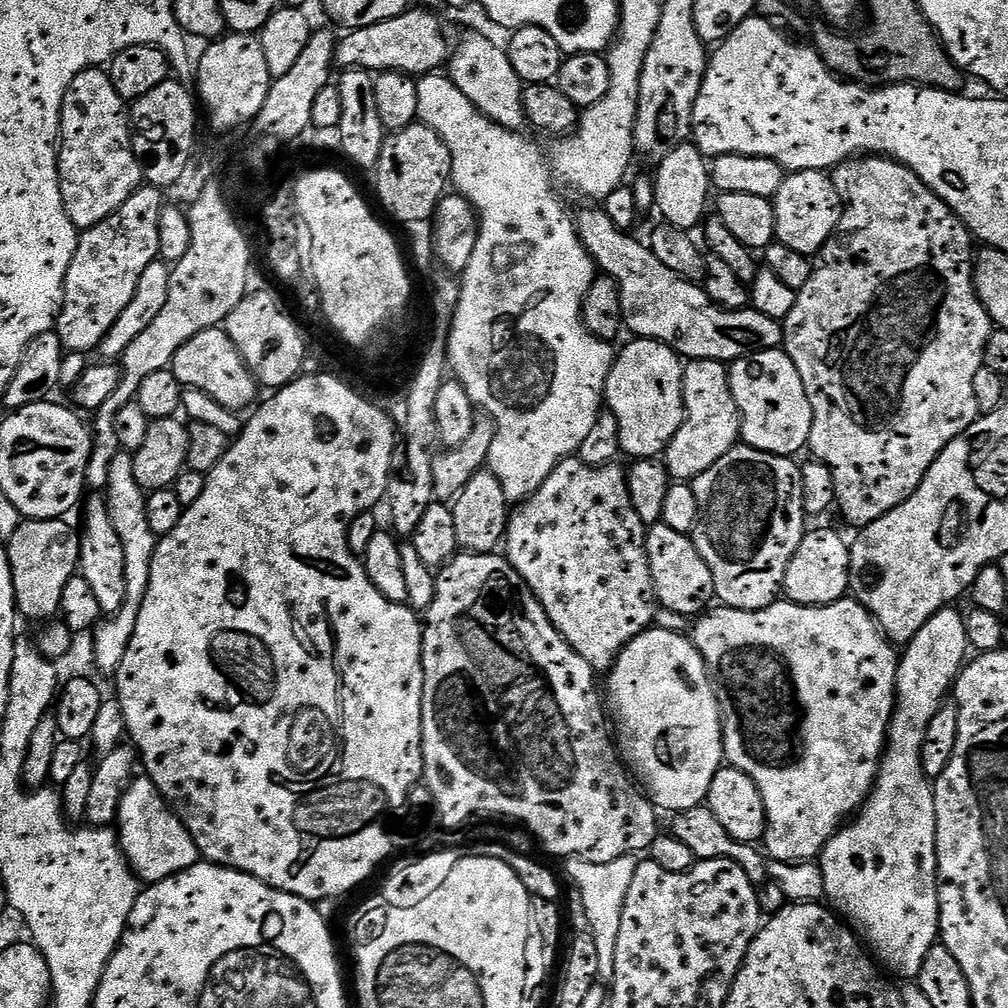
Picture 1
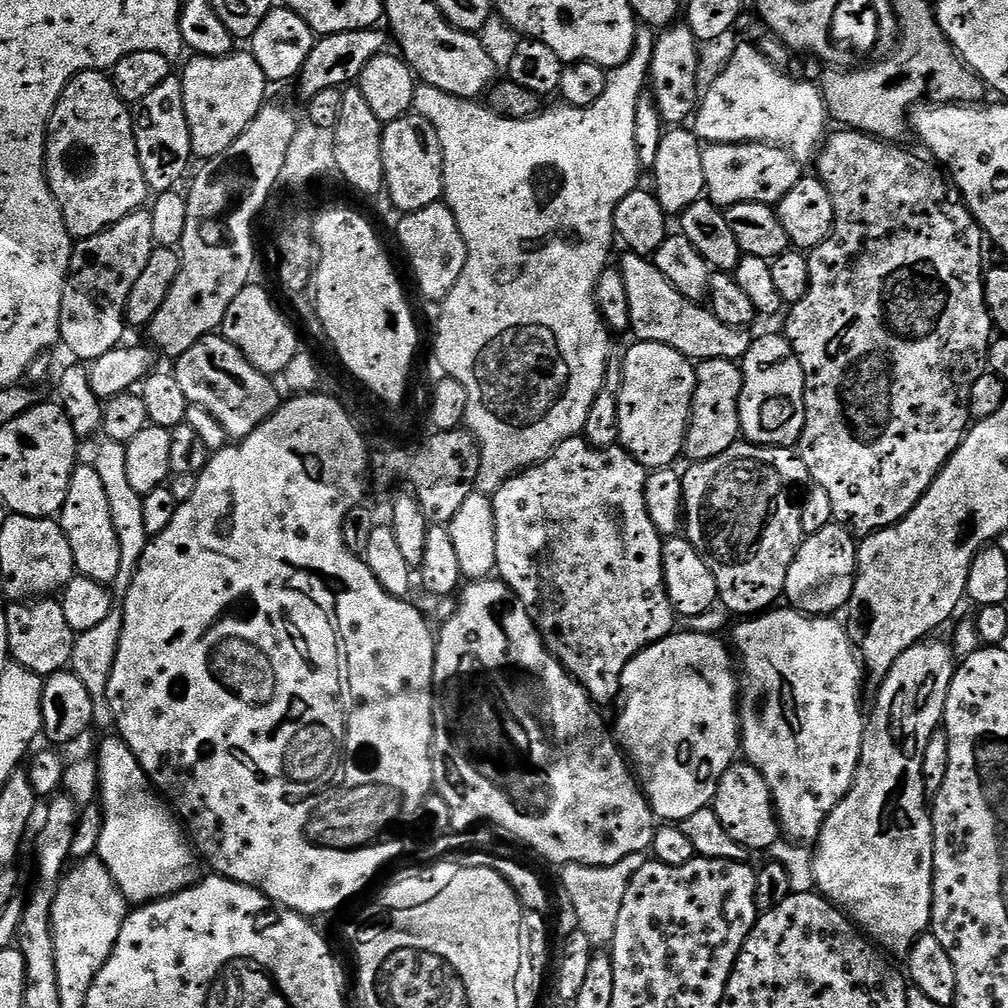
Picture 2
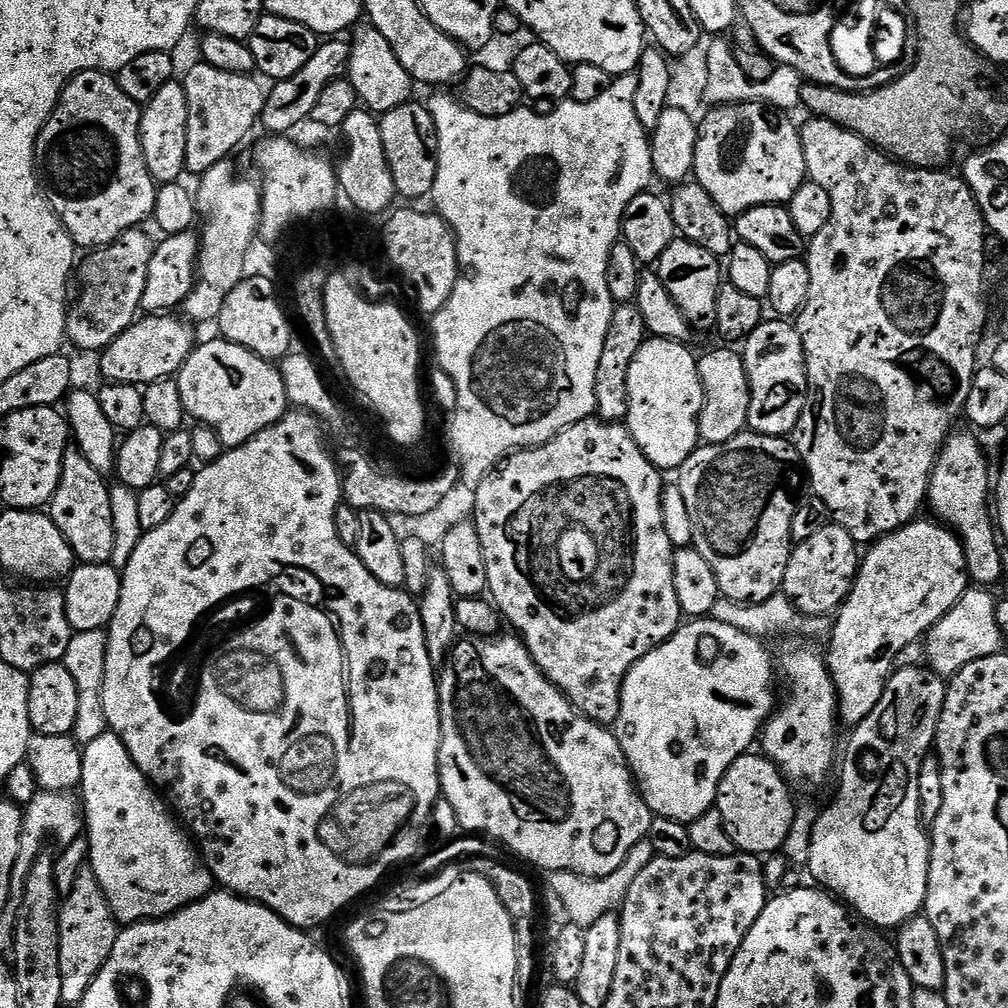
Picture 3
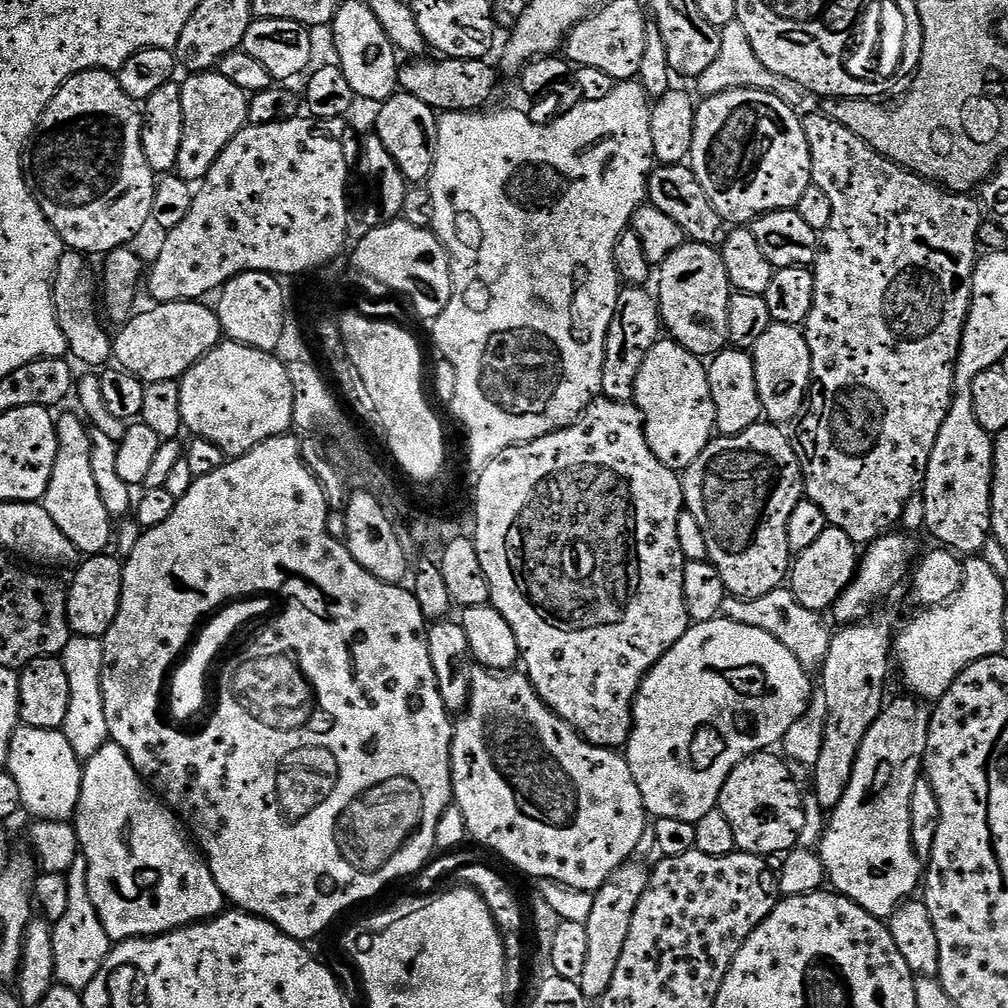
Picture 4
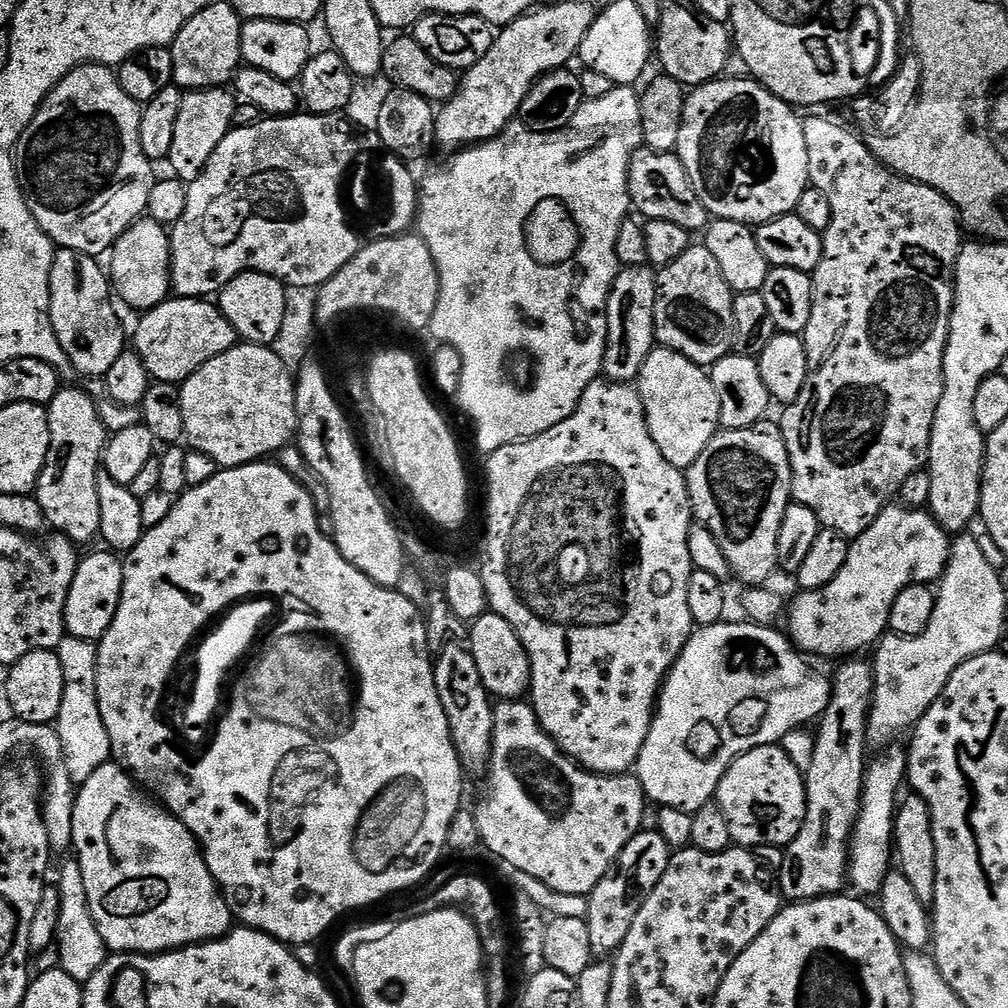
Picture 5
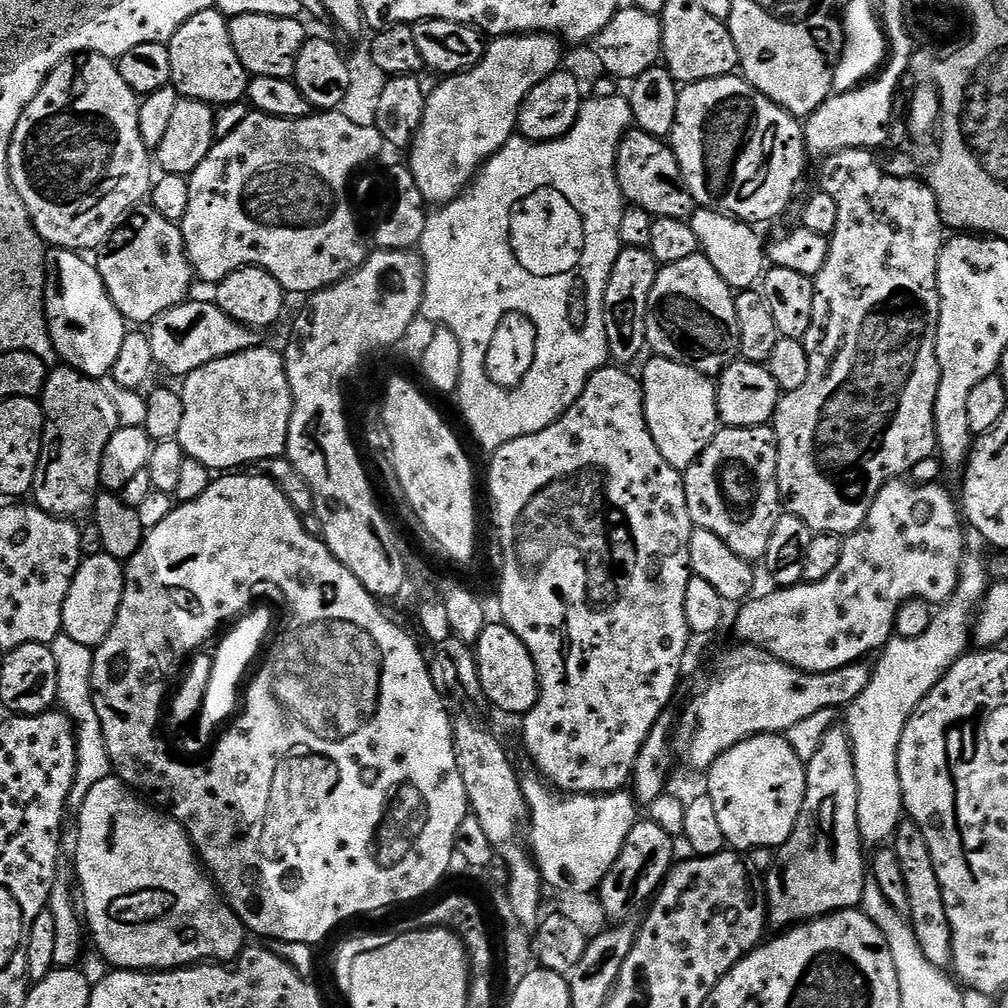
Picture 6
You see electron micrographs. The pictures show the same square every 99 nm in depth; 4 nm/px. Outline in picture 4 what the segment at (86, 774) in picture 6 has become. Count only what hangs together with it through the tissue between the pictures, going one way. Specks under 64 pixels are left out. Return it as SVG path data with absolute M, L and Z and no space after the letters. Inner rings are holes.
M73 635L60 651L58 659L66 670L66 678L70 678L70 706L66 709L66 722L62 730L70 741L70 746L74 746L74 754L78 754L81 762L87 762L110 740L100 677L104 665L104 641L98 636Z

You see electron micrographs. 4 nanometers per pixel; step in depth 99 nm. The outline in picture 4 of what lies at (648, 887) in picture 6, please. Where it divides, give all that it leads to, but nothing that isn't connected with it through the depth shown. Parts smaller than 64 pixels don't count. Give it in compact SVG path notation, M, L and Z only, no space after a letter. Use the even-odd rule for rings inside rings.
M629 862L616 870L594 894L592 912L585 923L589 935L589 951L582 970L582 978L578 982L587 1001L599 1000L609 988L618 958L622 954L622 947L629 937L634 910L637 909L639 898L645 893L650 876L651 871L647 867L640 868L636 862Z

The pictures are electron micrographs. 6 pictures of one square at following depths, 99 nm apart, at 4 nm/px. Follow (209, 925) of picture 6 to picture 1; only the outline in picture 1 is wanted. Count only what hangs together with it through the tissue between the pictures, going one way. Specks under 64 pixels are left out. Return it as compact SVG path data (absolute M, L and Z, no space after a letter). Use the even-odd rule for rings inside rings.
M144 774L137 775L124 792L118 817L118 839L128 865L145 885L170 878L202 860L184 823L160 797L154 782Z

